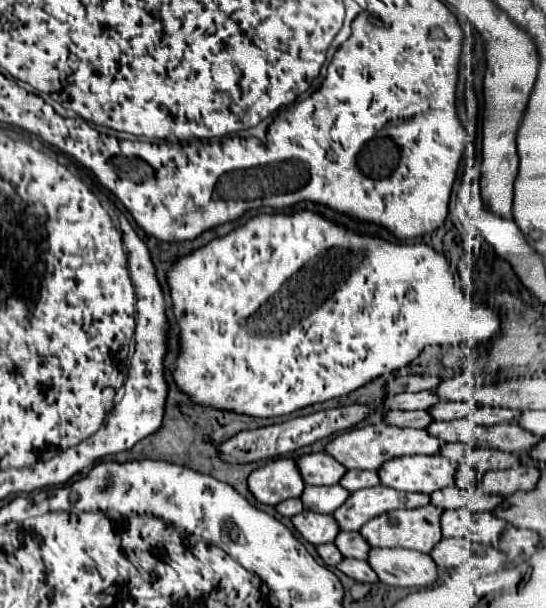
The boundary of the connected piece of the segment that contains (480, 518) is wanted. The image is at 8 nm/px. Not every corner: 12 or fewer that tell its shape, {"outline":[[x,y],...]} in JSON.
{"outline":[[477,513],[467,537],[491,543],[507,527],[493,513]]}

